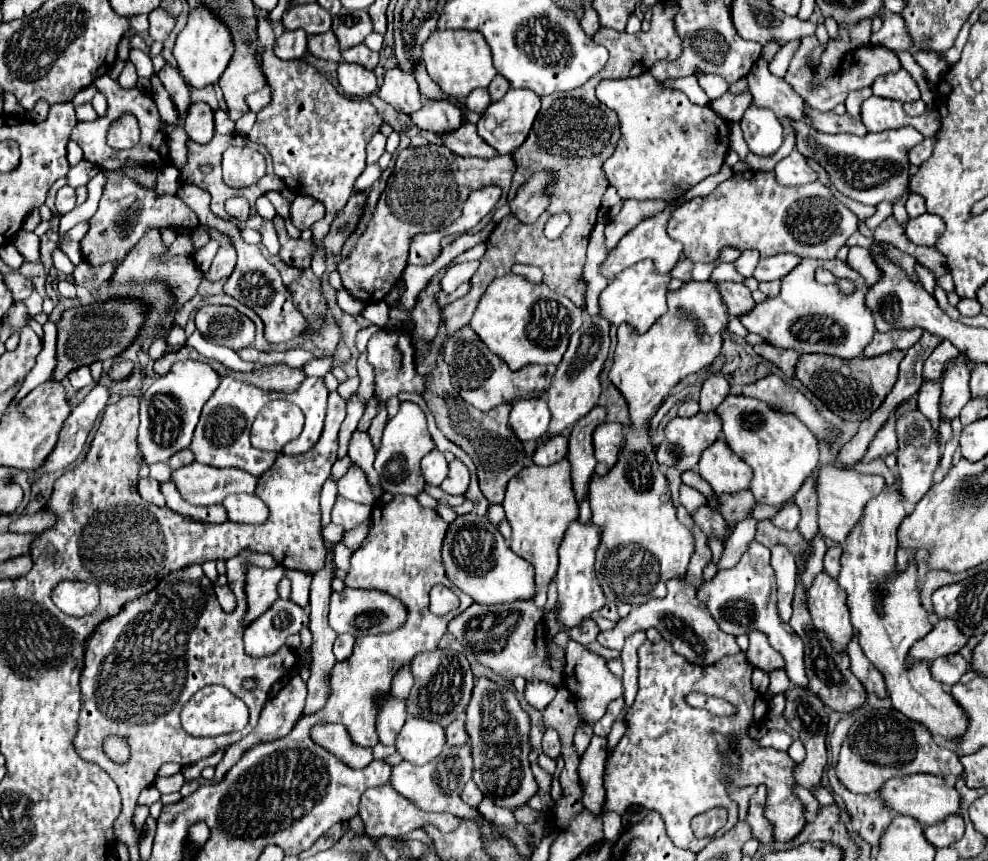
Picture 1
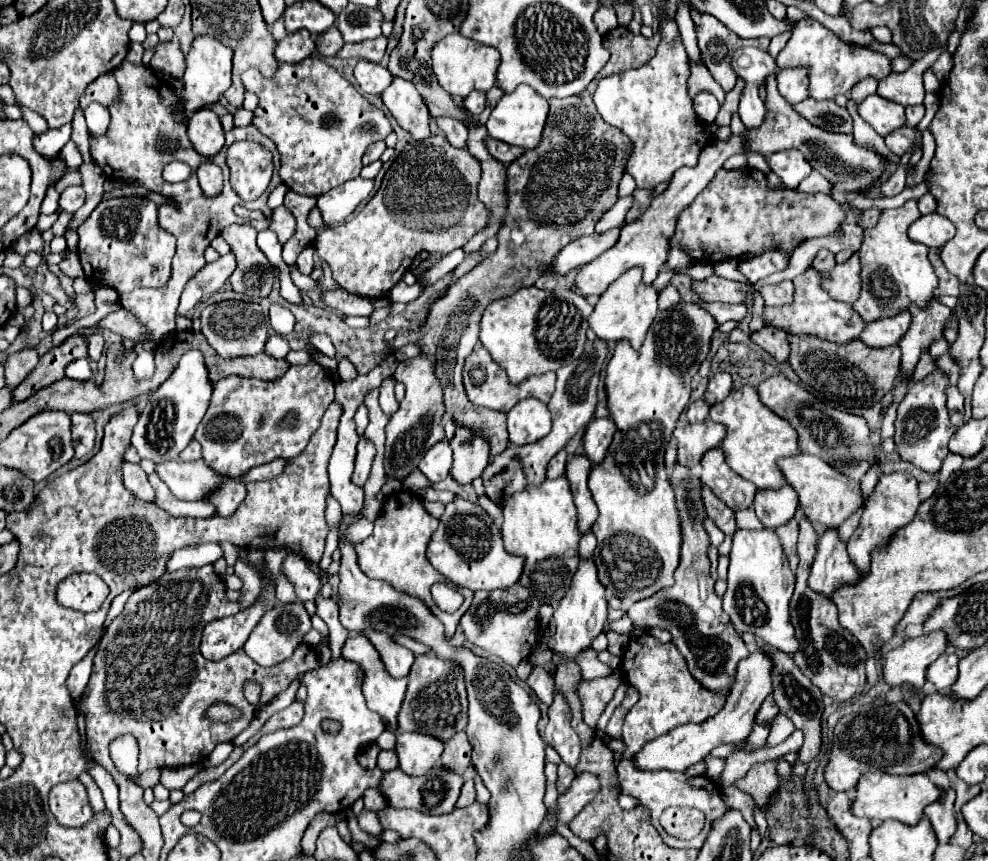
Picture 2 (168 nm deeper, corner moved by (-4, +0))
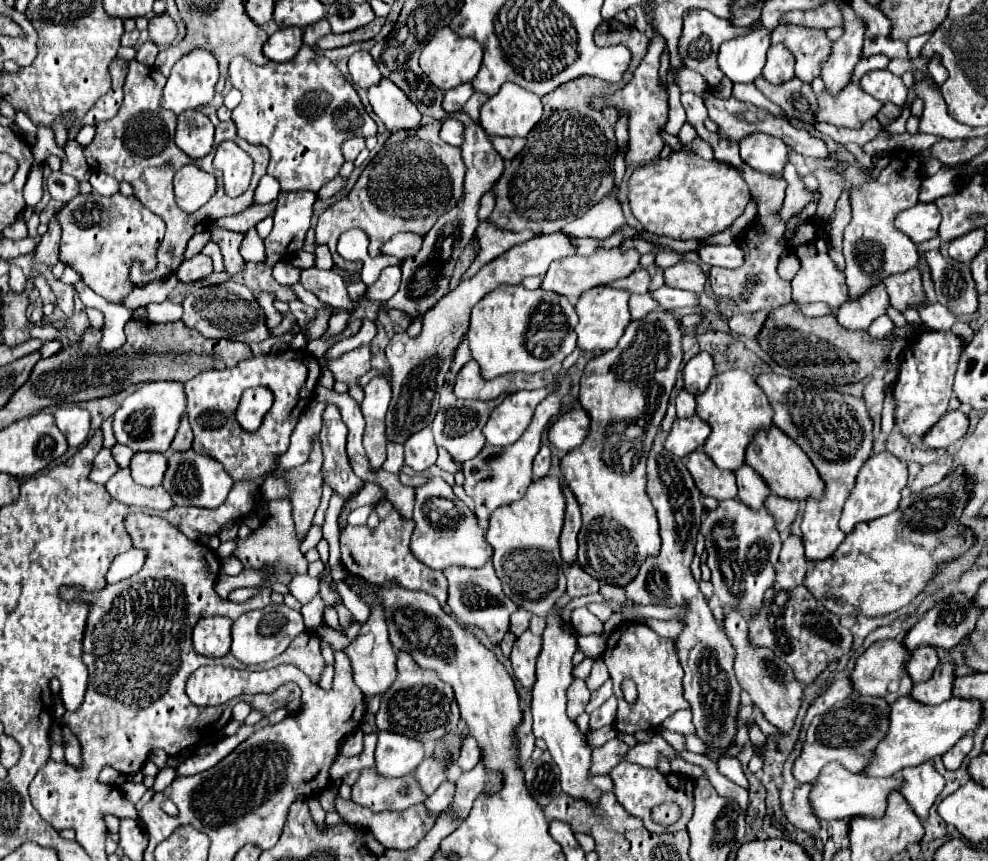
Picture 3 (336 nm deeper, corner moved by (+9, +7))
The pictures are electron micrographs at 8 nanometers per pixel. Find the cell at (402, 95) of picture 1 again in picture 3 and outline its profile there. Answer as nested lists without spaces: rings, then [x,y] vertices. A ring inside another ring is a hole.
[[[381,79],[379,85],[367,91],[369,91],[369,103],[375,115],[385,123],[389,131],[419,127],[421,113],[393,81]]]

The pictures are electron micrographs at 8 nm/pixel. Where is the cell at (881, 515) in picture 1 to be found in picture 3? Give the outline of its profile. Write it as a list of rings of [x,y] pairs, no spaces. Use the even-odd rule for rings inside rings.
[[[883,451],[881,455],[873,455],[871,459],[867,459],[867,465],[863,465],[863,469],[857,475],[857,483],[843,507],[839,529],[843,533],[851,533],[851,529],[855,529],[855,525],[861,521],[893,513],[899,507],[901,491],[905,489],[905,485],[907,485],[907,465],[903,461],[899,461],[887,451]]]

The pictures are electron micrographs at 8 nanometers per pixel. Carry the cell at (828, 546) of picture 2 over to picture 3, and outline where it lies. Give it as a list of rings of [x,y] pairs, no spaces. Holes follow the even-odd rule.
[[[777,373],[759,375],[755,383],[763,389],[763,393],[769,399],[769,405],[775,411],[773,423],[807,453],[807,457],[813,461],[827,485],[827,497],[823,497],[823,501],[807,501],[801,521],[805,559],[809,563],[825,561],[837,551],[837,547],[845,539],[837,525],[841,509],[855,485],[859,469],[871,457],[873,423],[867,415],[865,401],[835,391],[819,391],[799,383],[797,379],[783,377]]]

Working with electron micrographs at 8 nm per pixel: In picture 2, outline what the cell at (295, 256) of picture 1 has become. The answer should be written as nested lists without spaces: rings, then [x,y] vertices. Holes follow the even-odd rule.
[[[276,208],[276,210],[272,210],[270,230],[274,230],[278,234],[278,240],[284,244],[294,234],[294,218],[290,214],[278,216],[278,208]]]

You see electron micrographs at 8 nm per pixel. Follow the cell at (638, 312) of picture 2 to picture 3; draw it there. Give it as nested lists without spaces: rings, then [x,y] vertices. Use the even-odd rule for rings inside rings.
[[[597,285],[597,287],[587,289],[575,305],[575,311],[579,315],[579,323],[575,327],[575,333],[579,337],[577,345],[585,351],[611,351],[611,349],[615,349],[625,327],[631,323],[629,297],[631,297],[631,293],[627,289],[615,289],[611,285]]]

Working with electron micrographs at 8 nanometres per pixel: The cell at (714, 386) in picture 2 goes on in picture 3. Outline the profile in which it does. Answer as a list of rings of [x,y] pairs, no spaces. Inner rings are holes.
[[[699,353],[695,355],[683,369],[683,379],[685,379],[685,389],[691,395],[701,395],[703,389],[707,389],[707,385],[711,383],[715,375],[713,369],[713,359],[707,353]]]

